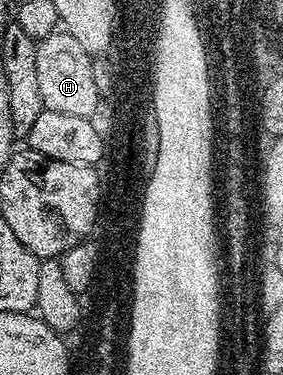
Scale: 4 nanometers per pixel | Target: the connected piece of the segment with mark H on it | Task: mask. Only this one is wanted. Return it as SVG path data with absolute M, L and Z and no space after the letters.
M55 31L37 42L36 76L40 82L40 99L43 109L64 111L68 115L90 117L96 107L99 91L93 77L90 55L73 35Z

